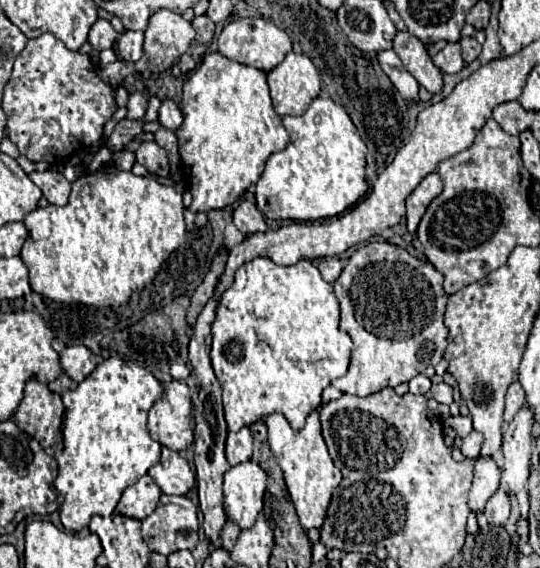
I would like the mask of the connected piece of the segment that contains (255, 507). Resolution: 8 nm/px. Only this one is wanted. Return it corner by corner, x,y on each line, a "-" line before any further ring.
245,461
225,473
225,511
241,529
251,527
263,509
267,475
255,461

